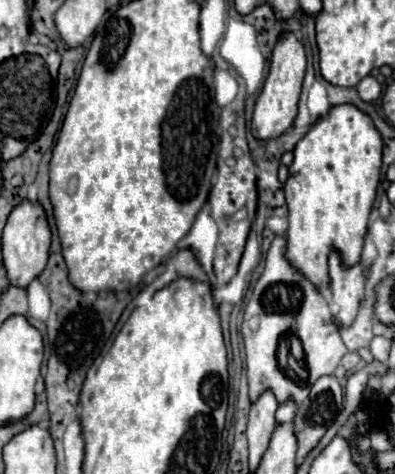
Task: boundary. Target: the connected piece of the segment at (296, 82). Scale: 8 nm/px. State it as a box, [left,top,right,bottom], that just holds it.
[252,33,306,139]

